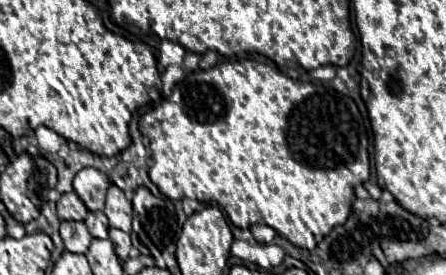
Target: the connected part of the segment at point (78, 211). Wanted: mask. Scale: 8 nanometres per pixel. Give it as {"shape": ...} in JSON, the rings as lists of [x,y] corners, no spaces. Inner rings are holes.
{"shape":[[[74,191],[64,193],[62,199],[58,201],[58,217],[62,221],[84,221],[86,215],[88,215],[88,209]]]}

